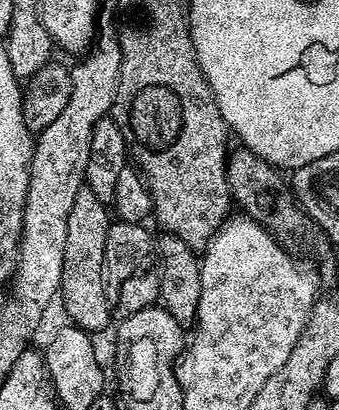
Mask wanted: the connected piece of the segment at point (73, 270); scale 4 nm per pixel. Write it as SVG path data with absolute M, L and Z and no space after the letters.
M83 185L72 201L72 210L68 212L60 300L70 318L67 320L91 333L104 330L112 320L112 295L106 285L106 246L111 222L112 215L107 204L100 202L92 189Z

